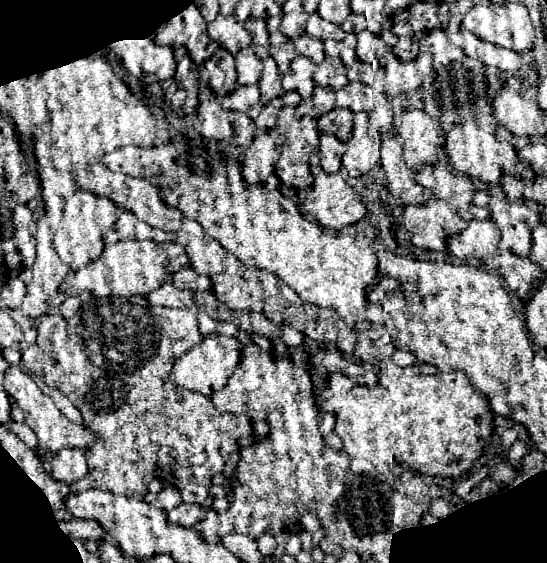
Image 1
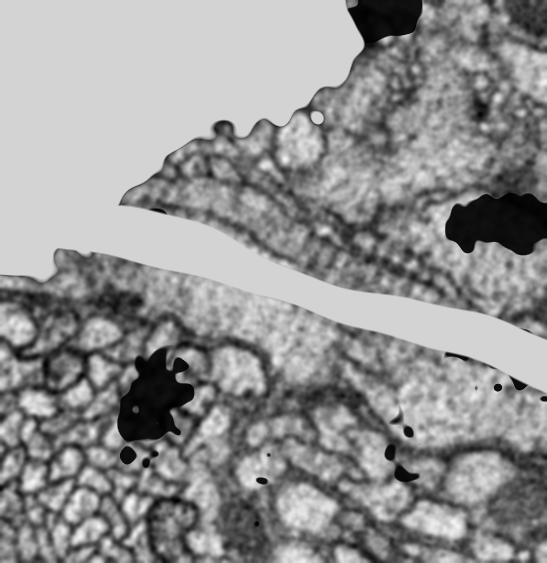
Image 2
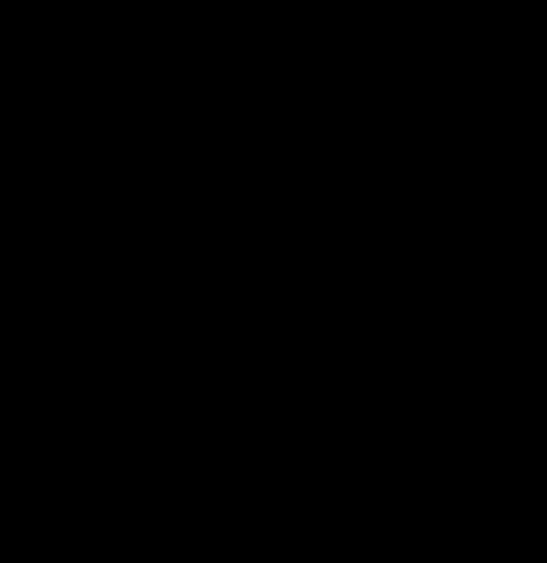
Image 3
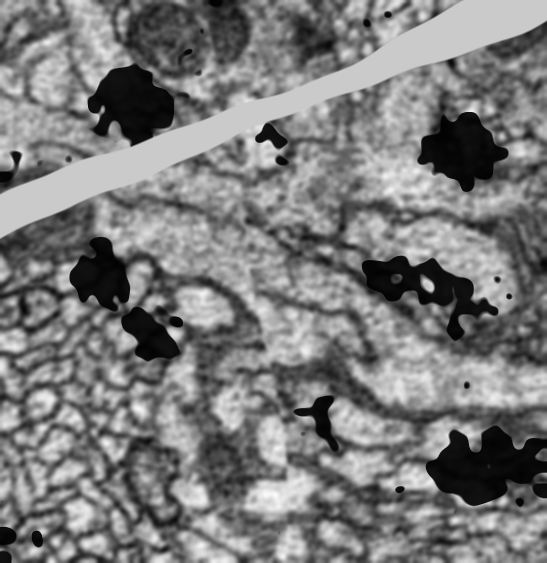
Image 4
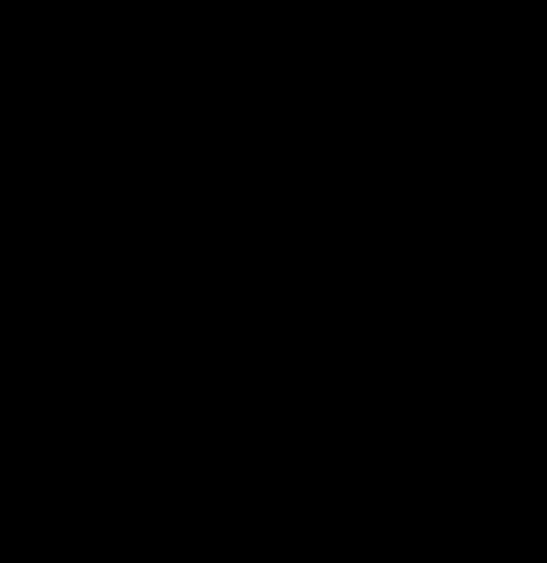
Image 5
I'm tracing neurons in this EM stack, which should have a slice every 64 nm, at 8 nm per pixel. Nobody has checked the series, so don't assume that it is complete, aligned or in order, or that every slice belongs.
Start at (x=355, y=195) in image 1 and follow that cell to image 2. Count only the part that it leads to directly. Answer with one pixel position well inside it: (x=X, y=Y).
(x=233, y=370)

